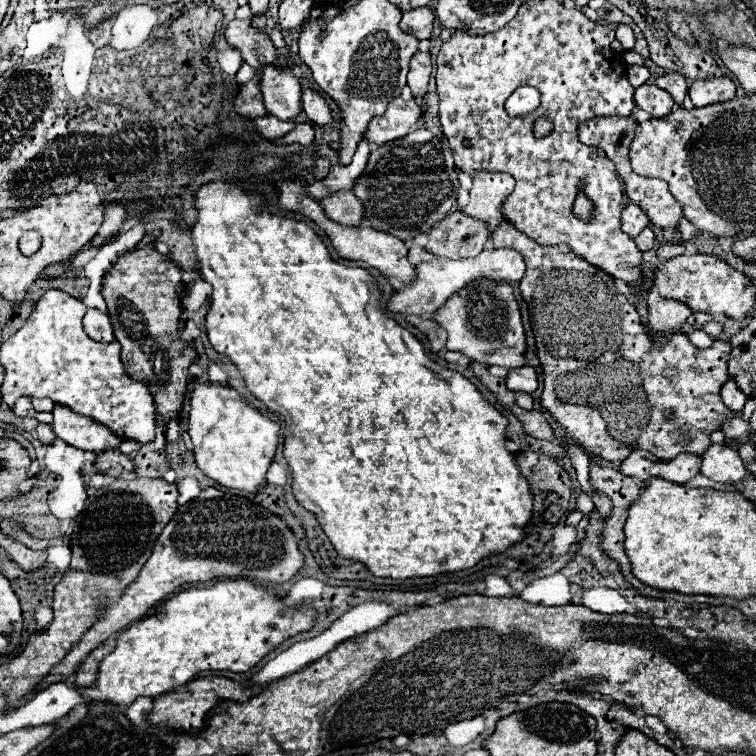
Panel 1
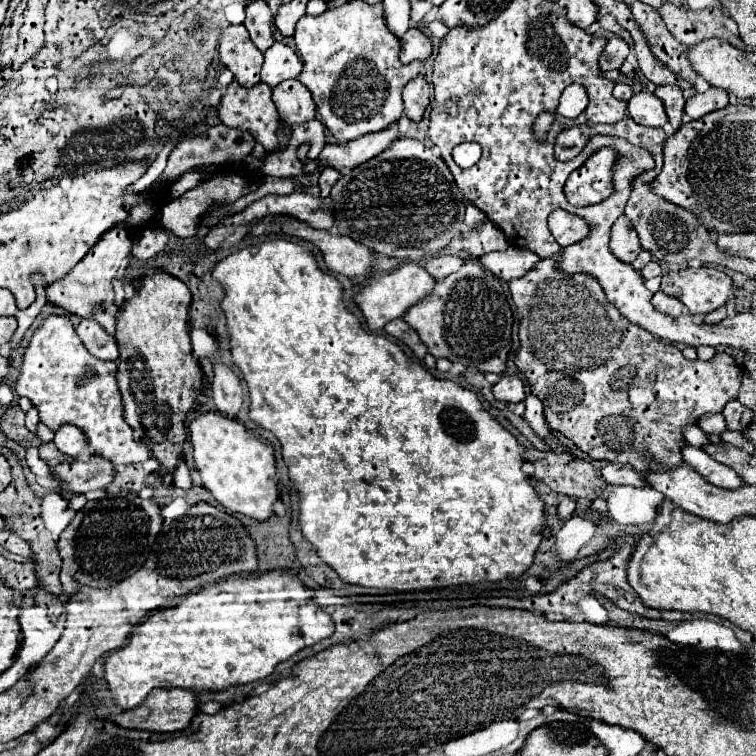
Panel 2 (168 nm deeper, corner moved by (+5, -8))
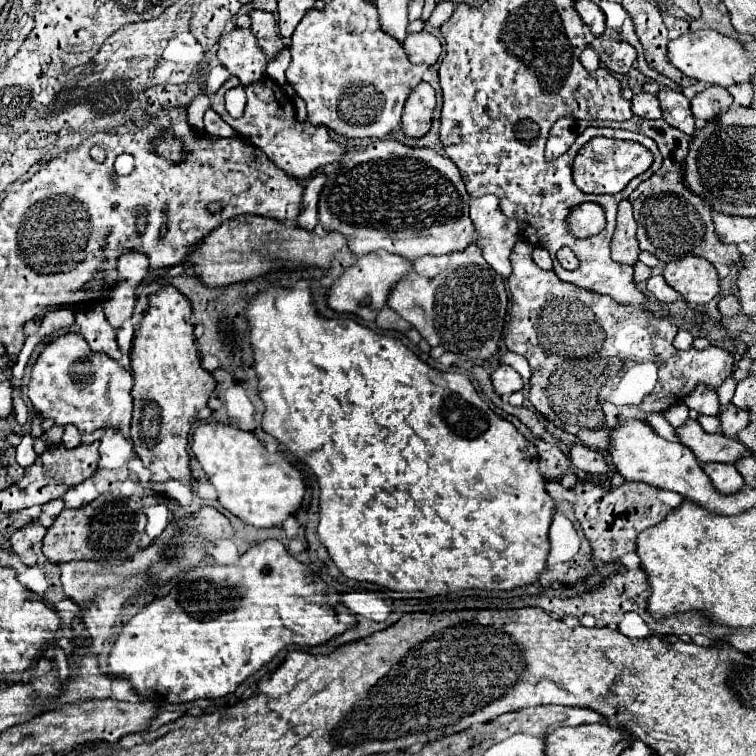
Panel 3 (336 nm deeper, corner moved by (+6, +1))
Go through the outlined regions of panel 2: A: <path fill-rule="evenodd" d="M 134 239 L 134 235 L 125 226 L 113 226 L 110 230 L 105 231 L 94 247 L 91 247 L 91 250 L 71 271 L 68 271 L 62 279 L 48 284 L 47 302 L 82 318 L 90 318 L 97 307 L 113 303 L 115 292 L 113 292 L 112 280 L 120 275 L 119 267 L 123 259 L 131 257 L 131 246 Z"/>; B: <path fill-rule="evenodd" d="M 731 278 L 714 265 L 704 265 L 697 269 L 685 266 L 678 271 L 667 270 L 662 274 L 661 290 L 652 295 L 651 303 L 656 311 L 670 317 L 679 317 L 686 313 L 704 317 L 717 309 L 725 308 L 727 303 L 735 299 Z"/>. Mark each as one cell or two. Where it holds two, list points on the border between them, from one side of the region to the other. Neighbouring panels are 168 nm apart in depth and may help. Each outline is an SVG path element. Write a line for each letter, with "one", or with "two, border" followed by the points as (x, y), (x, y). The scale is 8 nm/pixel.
A: one
B: two, border (660, 291), (678, 298), (684, 304), (687, 312)

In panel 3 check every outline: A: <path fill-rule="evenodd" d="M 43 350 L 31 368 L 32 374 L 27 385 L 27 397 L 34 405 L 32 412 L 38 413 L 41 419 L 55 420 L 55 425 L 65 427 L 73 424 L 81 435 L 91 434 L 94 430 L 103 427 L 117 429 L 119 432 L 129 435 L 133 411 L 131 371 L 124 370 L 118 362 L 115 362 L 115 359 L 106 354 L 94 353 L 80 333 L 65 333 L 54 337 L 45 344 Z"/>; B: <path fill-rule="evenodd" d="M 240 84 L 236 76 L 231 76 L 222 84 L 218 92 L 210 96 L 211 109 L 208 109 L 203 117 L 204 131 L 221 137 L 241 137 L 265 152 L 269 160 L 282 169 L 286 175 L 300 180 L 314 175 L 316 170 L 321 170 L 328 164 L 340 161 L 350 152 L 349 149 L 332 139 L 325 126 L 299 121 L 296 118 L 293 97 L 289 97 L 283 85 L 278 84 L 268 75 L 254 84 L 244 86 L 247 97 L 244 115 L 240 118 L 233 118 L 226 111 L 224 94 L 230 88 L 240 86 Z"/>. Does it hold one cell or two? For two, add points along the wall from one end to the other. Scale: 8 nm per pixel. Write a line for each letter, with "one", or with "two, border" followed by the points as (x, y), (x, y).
A: one
B: two, border (211, 109), (225, 122), (239, 136)

